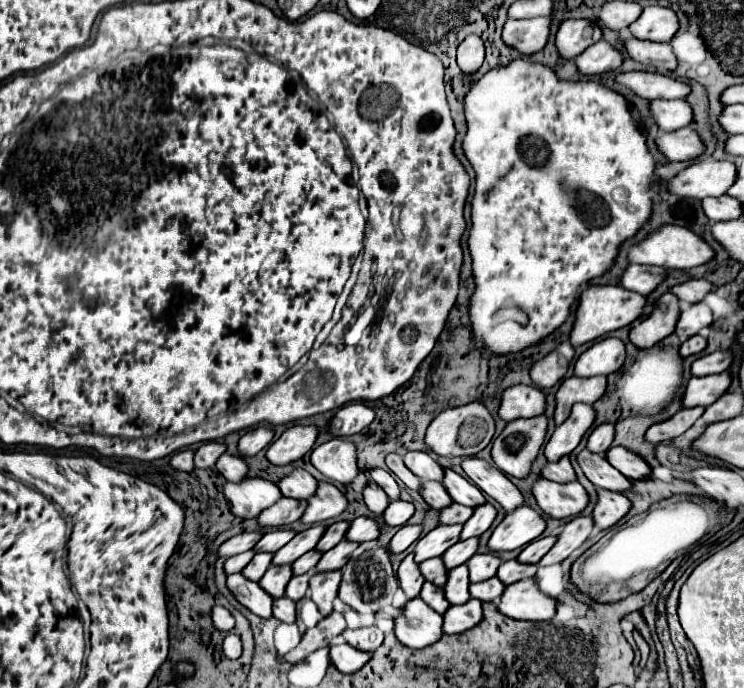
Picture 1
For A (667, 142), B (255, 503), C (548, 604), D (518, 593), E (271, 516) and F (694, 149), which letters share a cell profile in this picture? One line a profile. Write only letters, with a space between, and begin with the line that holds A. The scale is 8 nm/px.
A F
B
C D
E

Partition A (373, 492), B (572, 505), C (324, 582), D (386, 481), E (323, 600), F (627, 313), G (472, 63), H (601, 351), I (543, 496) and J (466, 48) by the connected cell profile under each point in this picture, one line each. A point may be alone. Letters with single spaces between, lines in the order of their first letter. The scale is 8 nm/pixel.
A
B I
C E
D
F
G J
H

